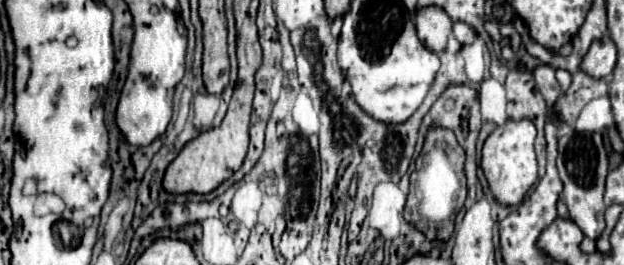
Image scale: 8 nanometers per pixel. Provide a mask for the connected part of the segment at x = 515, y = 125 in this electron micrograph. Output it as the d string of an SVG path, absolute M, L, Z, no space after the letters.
M509 119L505 125L497 127L483 145L481 169L495 201L503 207L519 205L525 193L537 183L537 159L535 159L533 141L535 141L535 125L531 121Z

